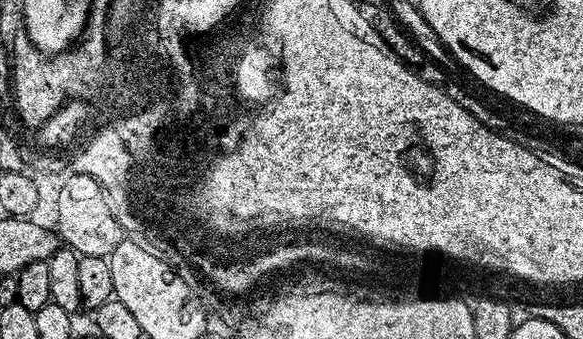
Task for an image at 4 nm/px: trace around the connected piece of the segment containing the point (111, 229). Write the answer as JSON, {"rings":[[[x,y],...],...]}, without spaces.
{"rings":[[[74,173],[68,176],[63,179],[61,194],[57,197],[57,234],[79,256],[107,259],[125,238],[125,230],[117,217],[113,217],[105,201],[105,191],[97,180]]]}

